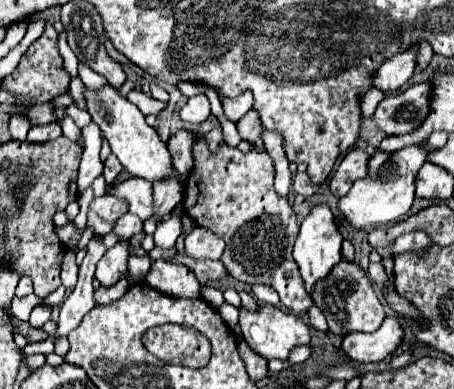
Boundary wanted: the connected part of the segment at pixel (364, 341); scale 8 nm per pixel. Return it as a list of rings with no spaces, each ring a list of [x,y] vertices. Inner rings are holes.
[[[385,317],[381,327],[373,333],[349,333],[343,337],[343,351],[351,361],[377,363],[391,357],[403,341],[403,325],[397,317]]]

